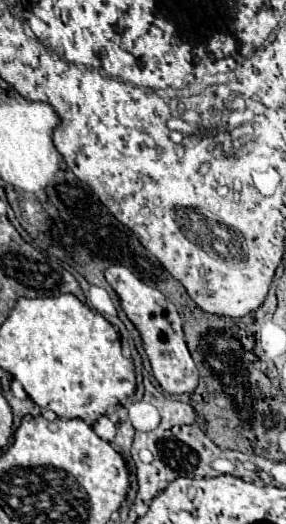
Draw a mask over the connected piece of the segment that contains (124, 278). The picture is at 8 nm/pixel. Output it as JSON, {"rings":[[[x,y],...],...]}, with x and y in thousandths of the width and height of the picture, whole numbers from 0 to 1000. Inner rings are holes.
{"rings":[[[392,506],[371,513],[371,536],[420,567],[420,586],[441,597],[441,605],[476,620],[497,643],[503,670],[517,677],[517,689],[531,697],[531,712],[559,739],[594,754],[636,754],[671,750],[692,735],[692,704],[664,681],[664,670],[643,651],[636,635],[636,609],[594,571],[580,571],[552,552],[503,544],[490,532],[476,532],[441,510]]]}

